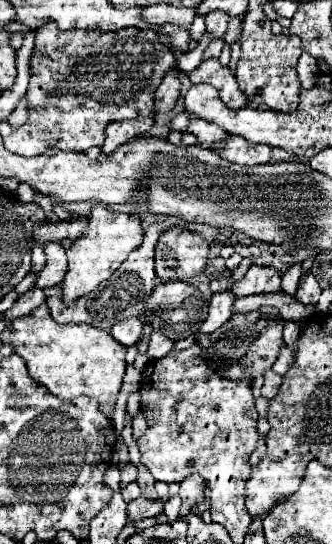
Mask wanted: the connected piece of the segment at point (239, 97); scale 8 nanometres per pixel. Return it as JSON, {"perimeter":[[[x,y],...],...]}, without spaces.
{"perimeter":[[[208,59],[208,61],[200,63],[200,67],[190,73],[190,81],[192,83],[208,83],[208,85],[216,87],[220,93],[220,99],[232,111],[238,111],[250,103],[246,99],[246,95],[242,95],[238,83],[234,79],[234,73],[228,67],[222,67],[218,59]]]}

